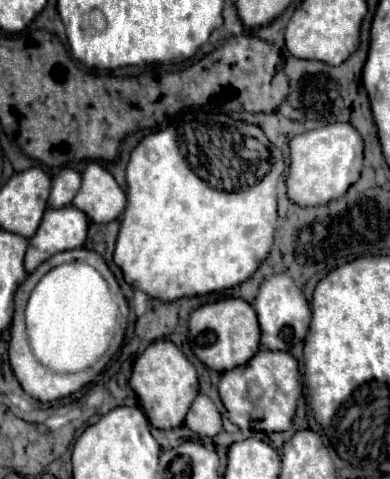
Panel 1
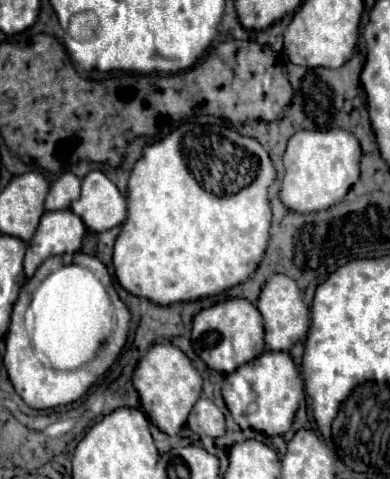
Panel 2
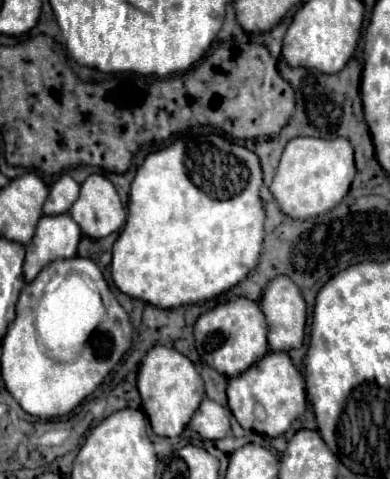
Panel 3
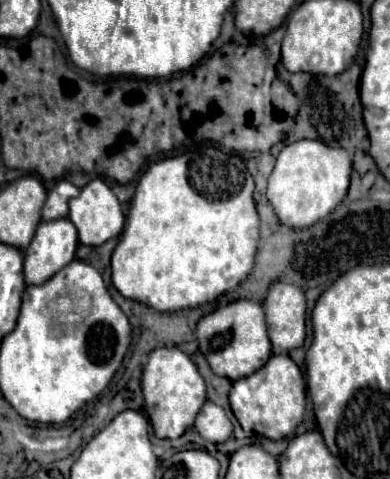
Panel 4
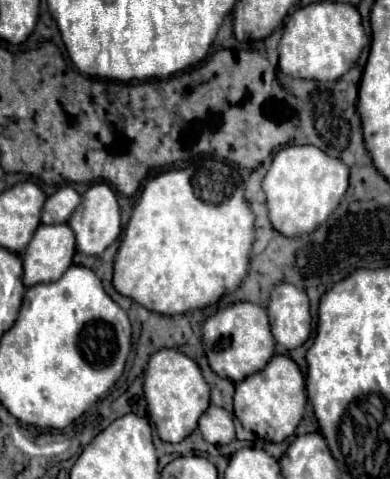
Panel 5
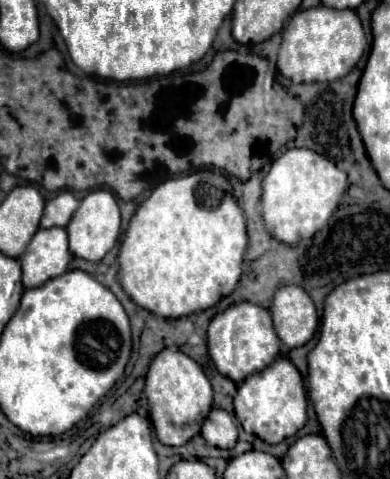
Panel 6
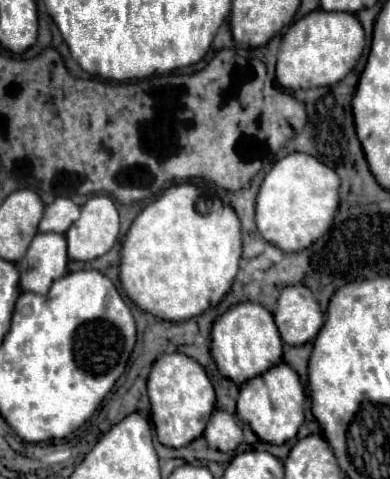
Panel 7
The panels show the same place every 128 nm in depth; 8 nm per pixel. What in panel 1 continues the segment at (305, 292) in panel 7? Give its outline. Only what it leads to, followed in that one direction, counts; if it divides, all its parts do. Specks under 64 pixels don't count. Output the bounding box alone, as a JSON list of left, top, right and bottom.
[252,274,310,352]

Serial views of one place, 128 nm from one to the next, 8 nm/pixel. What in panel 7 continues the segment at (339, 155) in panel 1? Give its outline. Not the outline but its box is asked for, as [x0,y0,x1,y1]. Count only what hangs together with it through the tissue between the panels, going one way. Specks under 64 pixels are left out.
[256,152,340,252]

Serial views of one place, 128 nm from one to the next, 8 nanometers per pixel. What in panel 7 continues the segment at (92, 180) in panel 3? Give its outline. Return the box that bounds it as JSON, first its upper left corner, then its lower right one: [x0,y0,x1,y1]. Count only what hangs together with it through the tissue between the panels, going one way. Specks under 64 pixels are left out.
[68,196,118,262]

